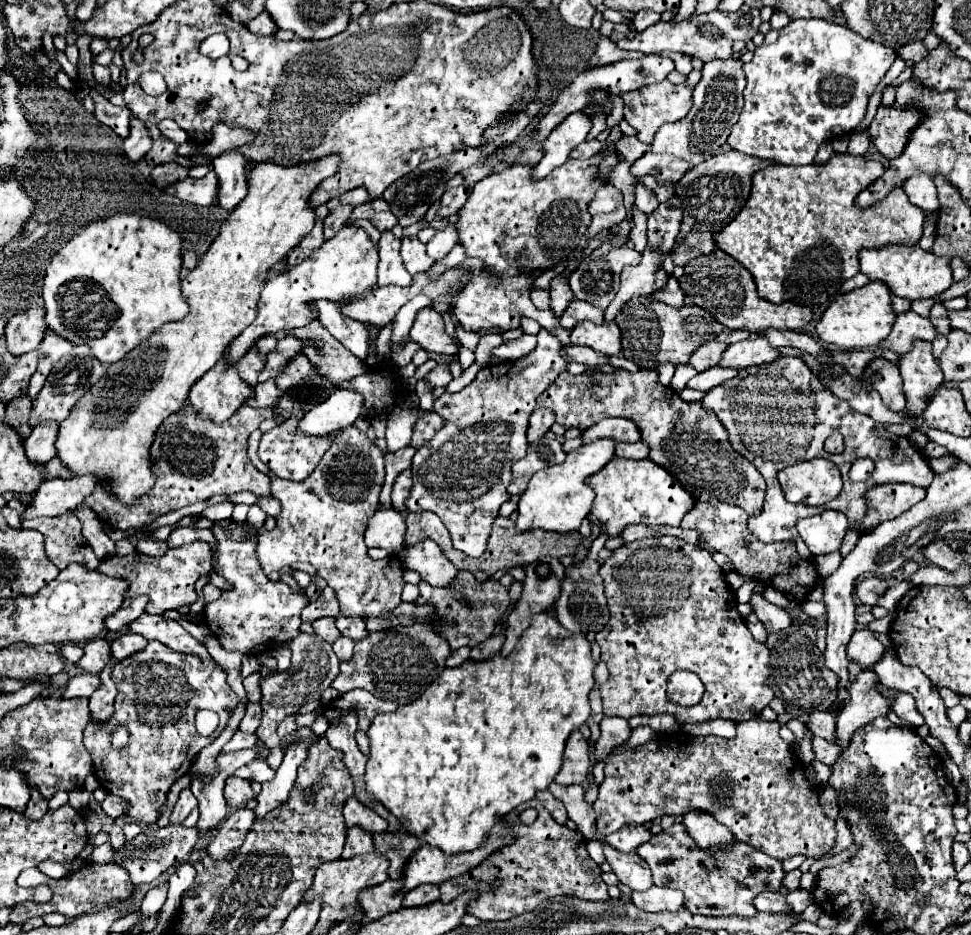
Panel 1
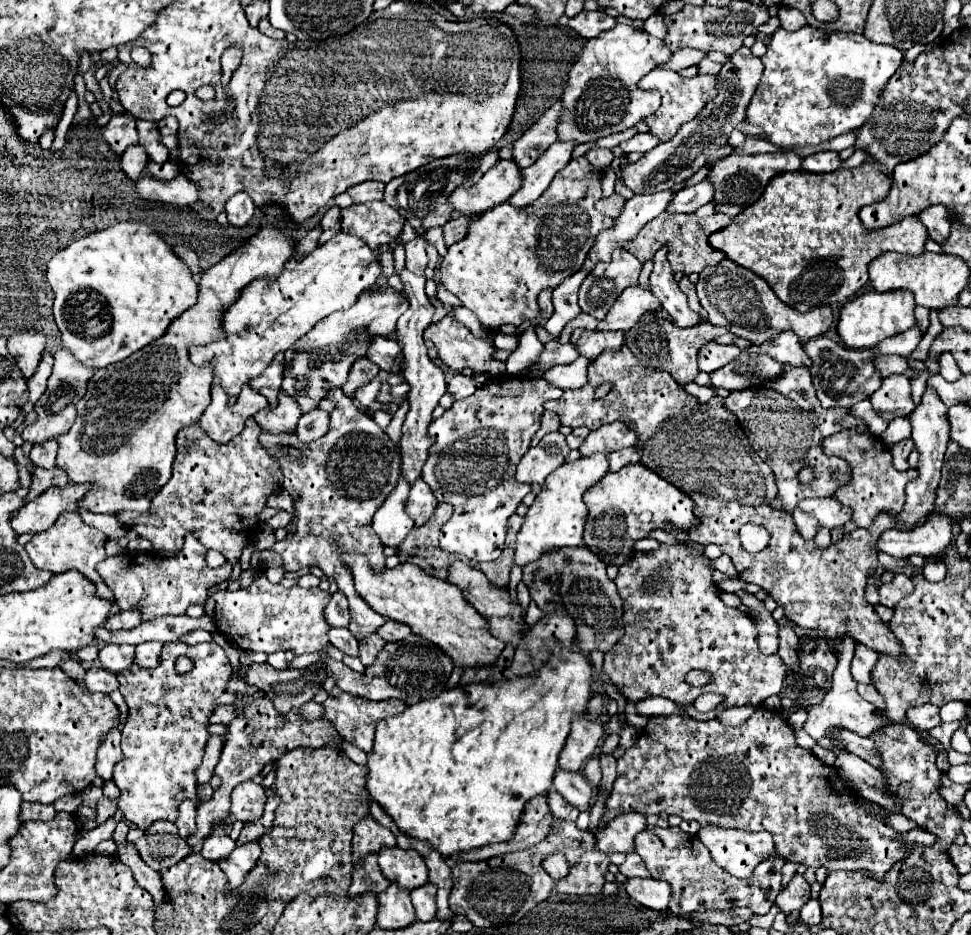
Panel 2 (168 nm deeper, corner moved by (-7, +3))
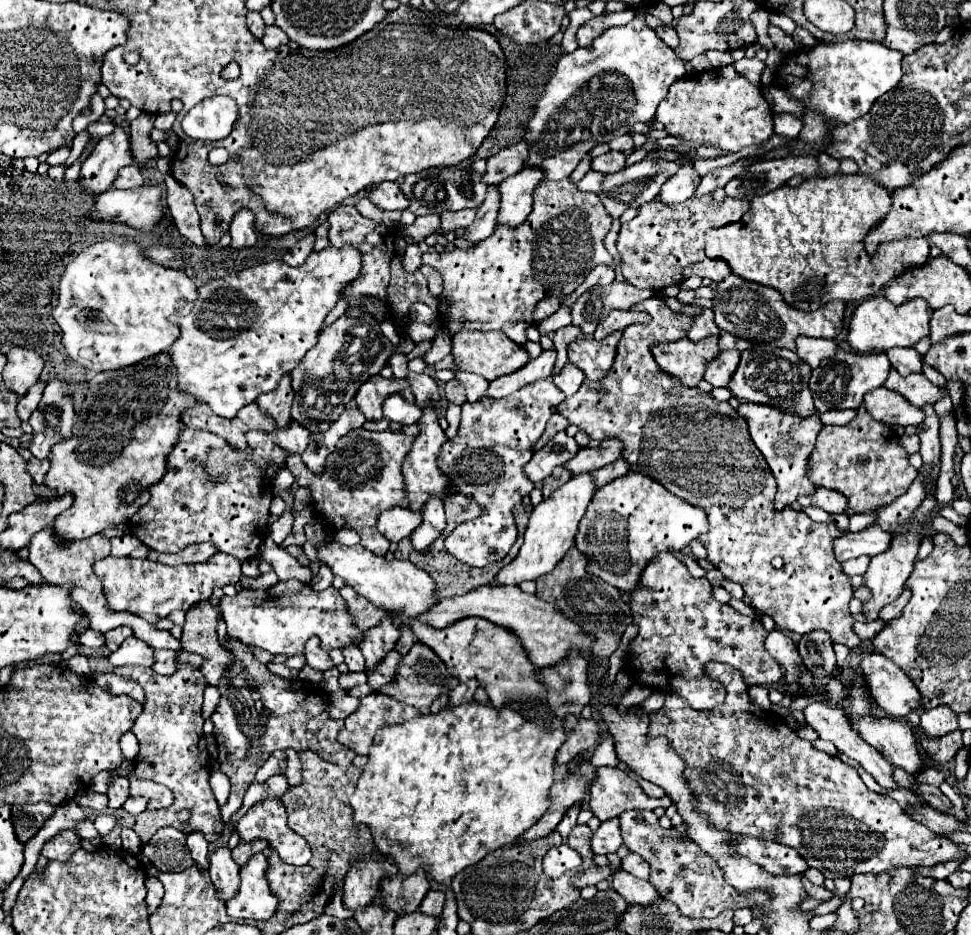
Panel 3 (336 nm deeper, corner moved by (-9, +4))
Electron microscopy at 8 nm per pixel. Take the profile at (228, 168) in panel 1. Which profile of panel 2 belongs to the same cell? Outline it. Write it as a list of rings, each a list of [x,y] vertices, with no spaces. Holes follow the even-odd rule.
[[[244,192],[234,194],[234,196],[226,202],[226,216],[228,216],[228,222],[230,222],[232,226],[236,226],[236,228],[244,228],[244,226],[252,220],[254,210],[256,210],[254,202],[252,202],[250,196],[244,194]]]

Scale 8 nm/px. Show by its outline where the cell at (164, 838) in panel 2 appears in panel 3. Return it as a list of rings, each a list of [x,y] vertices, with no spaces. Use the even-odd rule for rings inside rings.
[[[162,827],[142,847],[142,853],[150,861],[156,861],[154,865],[160,871],[184,871],[184,869],[192,867],[192,863],[194,863],[184,839],[186,839],[186,835],[180,829]]]

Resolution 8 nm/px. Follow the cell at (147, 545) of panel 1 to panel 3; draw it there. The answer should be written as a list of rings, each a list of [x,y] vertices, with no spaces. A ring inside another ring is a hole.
[[[184,429],[176,449],[168,455],[168,471],[164,479],[150,487],[150,501],[136,511],[128,521],[128,529],[150,549],[164,553],[178,553],[186,545],[210,541],[218,551],[230,553],[240,561],[256,557],[264,535],[268,535],[270,501],[272,501],[272,481],[276,473],[284,467],[284,449],[276,447],[262,431],[246,433],[248,447],[244,451],[232,449],[222,437],[214,433],[204,433],[198,429]]]

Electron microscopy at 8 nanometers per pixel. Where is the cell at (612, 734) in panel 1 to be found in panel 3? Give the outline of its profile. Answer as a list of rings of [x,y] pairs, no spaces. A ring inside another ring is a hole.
[[[598,767],[596,777],[590,785],[590,809],[594,817],[598,817],[600,821],[614,819],[628,809],[656,809],[656,807],[666,809],[672,804],[672,800],[667,795],[659,799],[648,797],[634,779],[630,779],[622,769],[616,769],[616,767]]]

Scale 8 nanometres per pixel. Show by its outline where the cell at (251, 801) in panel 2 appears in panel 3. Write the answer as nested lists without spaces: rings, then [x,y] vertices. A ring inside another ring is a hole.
[[[264,799],[252,805],[236,823],[236,831],[242,835],[242,841],[270,841],[270,845],[276,847],[278,855],[288,864],[302,866],[312,858],[306,840],[288,827],[286,807],[280,799]]]

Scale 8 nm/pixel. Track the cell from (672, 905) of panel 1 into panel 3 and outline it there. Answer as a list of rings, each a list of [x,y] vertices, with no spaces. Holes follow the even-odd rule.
[[[616,871],[612,875],[612,887],[630,903],[630,905],[652,905],[652,901],[660,899],[660,893],[656,887],[652,887],[650,881],[636,879],[634,875],[628,875],[626,871]]]

